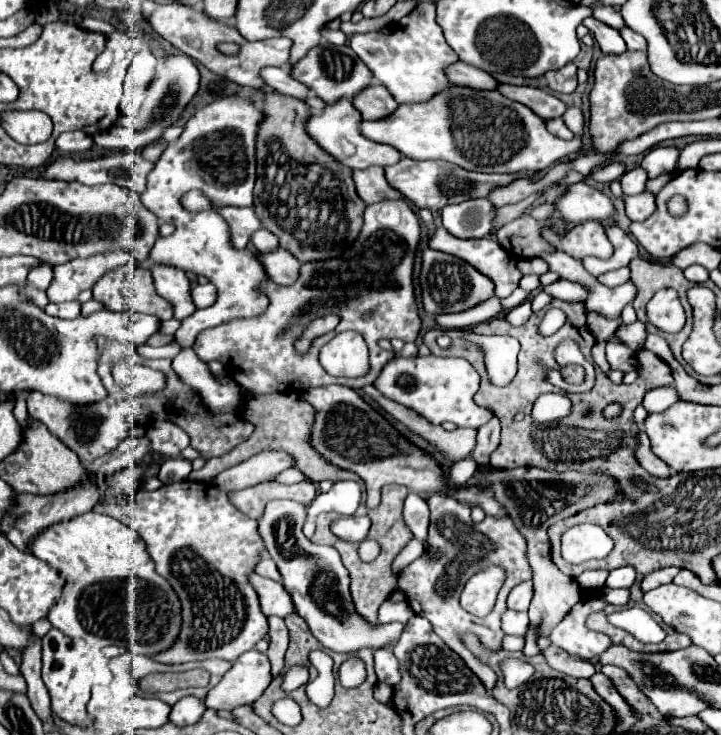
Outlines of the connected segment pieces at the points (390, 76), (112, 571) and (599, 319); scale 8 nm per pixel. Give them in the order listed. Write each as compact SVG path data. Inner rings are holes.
M421 2L411 14L397 22L397 30L353 34L349 40L353 52L365 62L365 66L373 72L375 80L383 84L399 104L429 100L433 94L449 86L443 70L459 58L445 42L445 36L435 18L435 4Z
M97 512L47 526L29 542L33 556L49 562L71 584L67 594L49 612L53 628L81 638L91 646L125 646L143 656L173 644L181 628L181 604L165 578L155 574L145 542L123 522Z
M587 312L589 320L589 330L597 340L607 340L619 326L621 326L621 316L619 318L605 318L599 312Z

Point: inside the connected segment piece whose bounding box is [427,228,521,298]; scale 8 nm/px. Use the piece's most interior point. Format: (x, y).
(485, 254)

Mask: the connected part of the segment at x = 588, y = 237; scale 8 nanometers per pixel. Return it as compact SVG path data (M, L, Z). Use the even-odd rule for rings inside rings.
M587 220L583 224L577 224L563 236L557 236L549 226L545 226L541 230L541 236L545 236L545 240L549 240L549 244L553 244L555 250L561 250L577 260L583 260L585 256L595 258L613 256L613 246L607 240L603 224L599 220Z

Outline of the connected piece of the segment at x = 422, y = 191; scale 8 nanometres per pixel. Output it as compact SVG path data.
M401 158L397 164L385 168L385 178L391 188L403 194L405 200L413 202L417 208L429 208L431 212L441 210L447 204L459 204L471 198L483 198L489 194L491 188L509 184L515 178L531 178L533 172L527 172L527 176L507 176L507 174L481 174L481 172L469 172L463 170L455 164L443 162L443 160L411 160L411 158Z

